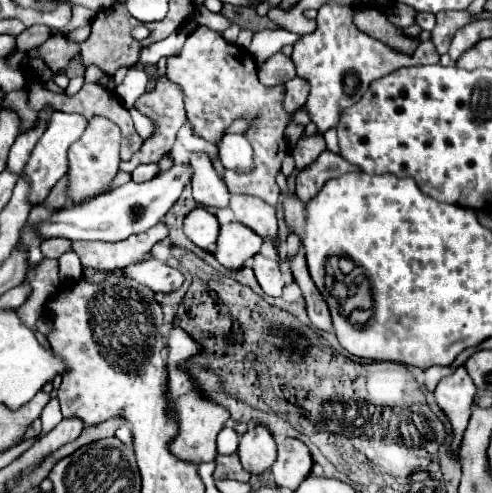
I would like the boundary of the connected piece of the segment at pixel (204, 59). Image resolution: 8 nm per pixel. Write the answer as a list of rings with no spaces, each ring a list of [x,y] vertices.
[[[198,26],[188,36],[180,54],[168,58],[168,78],[184,90],[186,118],[196,136],[218,146],[234,120],[248,120],[248,130],[244,136],[254,150],[254,168],[250,172],[226,170],[224,180],[230,192],[252,194],[276,206],[280,196],[276,174],[280,172],[282,160],[288,154],[284,128],[290,122],[290,116],[282,106],[286,88],[260,84],[256,76],[256,62],[250,52],[226,42],[220,32],[210,30],[208,26]]]

